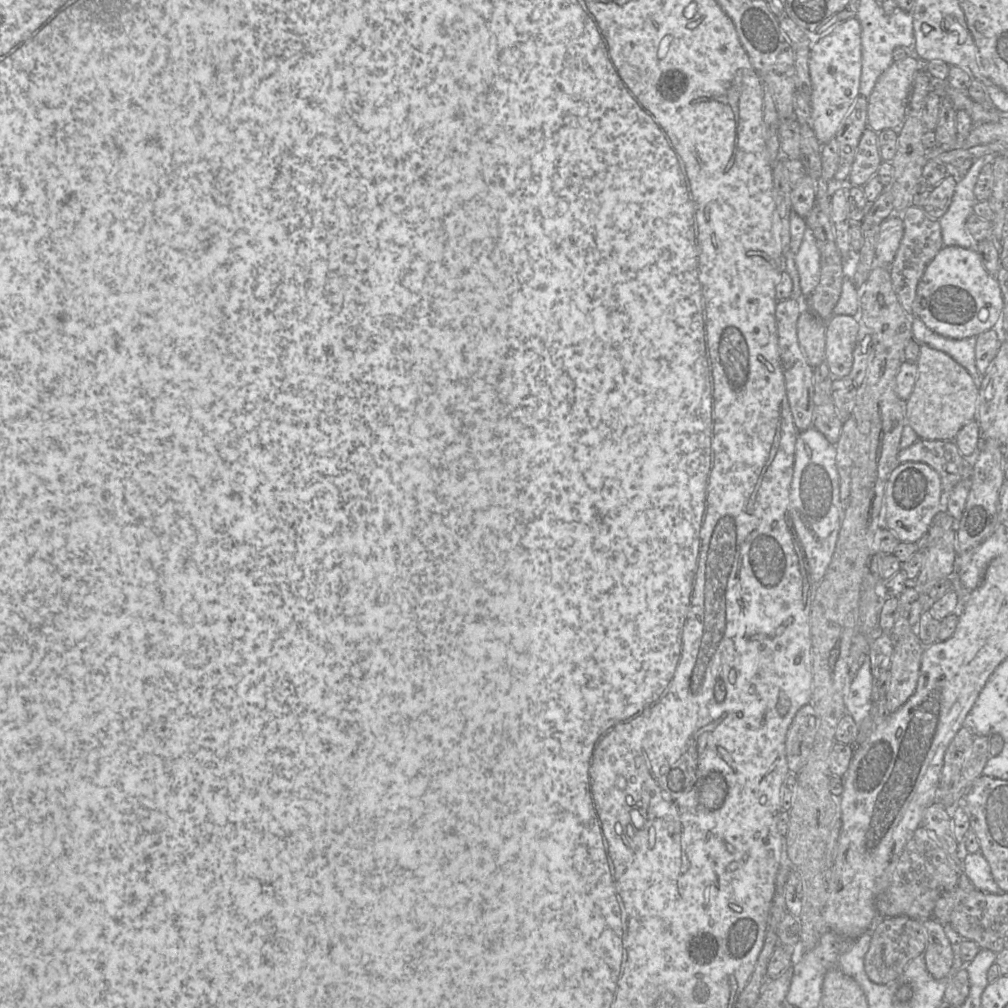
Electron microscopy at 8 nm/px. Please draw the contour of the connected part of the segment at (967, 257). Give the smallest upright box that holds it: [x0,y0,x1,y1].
[912,246,1003,339]

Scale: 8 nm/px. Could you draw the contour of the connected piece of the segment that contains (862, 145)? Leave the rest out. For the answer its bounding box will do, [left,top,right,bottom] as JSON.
[848,127,881,187]

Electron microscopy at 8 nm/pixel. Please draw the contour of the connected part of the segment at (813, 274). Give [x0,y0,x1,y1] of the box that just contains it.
[795,227,820,298]

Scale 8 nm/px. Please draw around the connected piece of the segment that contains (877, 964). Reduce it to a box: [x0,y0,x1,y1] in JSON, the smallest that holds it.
[864,916,928,984]

